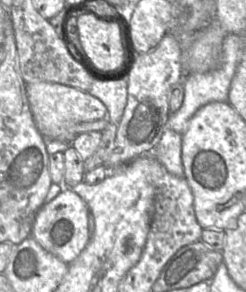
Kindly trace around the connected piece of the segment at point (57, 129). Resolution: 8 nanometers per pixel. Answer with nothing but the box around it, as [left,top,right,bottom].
[25,82,107,144]

